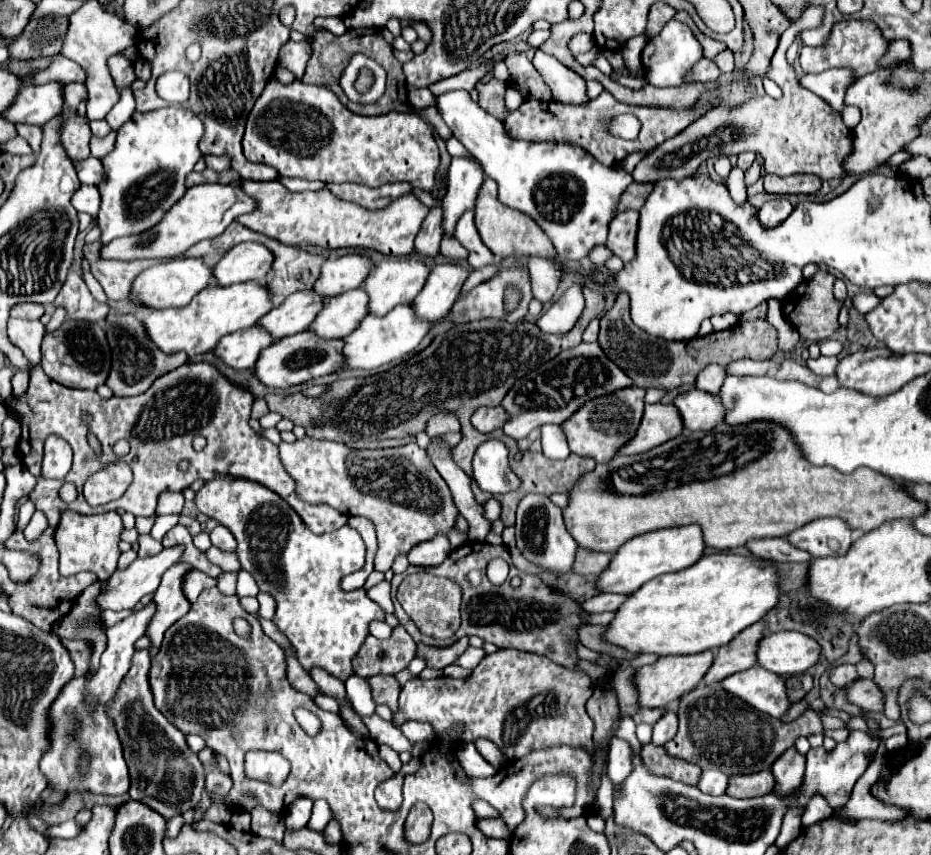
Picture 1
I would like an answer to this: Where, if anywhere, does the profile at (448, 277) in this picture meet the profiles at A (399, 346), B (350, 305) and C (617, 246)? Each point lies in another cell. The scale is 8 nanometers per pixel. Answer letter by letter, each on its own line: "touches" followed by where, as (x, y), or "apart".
A: touches (419, 318)
B: apart
C: apart

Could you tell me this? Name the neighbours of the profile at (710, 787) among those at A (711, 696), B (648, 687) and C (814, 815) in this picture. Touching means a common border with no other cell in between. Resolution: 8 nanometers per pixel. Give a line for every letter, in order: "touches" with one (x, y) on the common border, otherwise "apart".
A: touches (716, 770)
B: apart
C: apart

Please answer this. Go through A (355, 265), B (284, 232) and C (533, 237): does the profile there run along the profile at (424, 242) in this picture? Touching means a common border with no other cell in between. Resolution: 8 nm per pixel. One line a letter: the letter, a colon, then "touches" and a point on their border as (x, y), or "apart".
A: apart
B: touches (418, 231)
C: apart

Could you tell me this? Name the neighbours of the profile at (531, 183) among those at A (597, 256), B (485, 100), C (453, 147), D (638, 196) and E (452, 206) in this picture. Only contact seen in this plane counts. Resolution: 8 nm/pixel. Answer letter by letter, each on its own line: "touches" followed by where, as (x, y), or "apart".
A: touches (594, 246)
B: touches (488, 111)
C: touches (464, 146)
D: touches (619, 198)
E: touches (481, 167)

